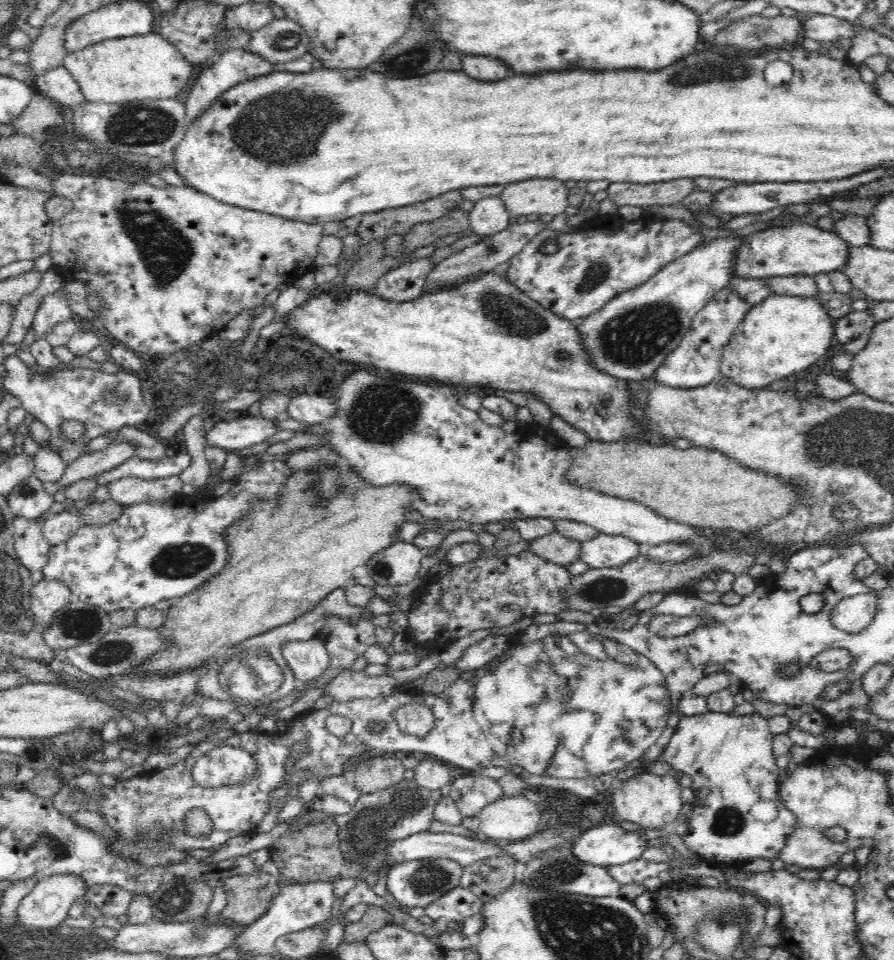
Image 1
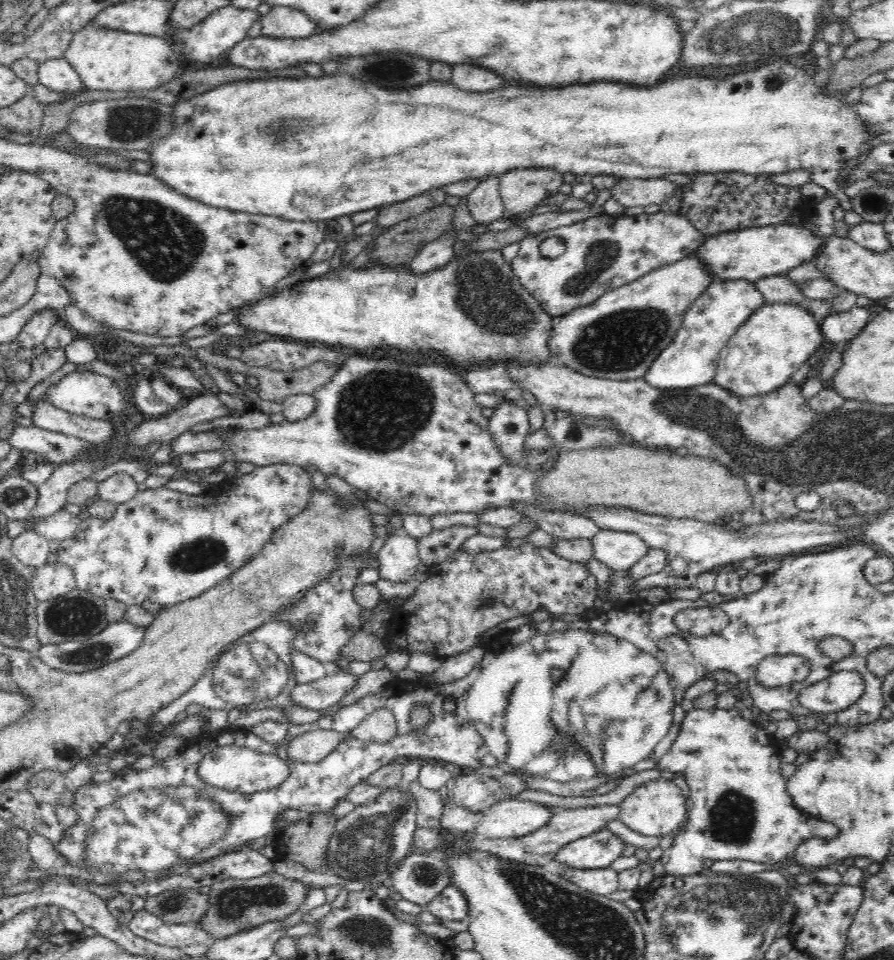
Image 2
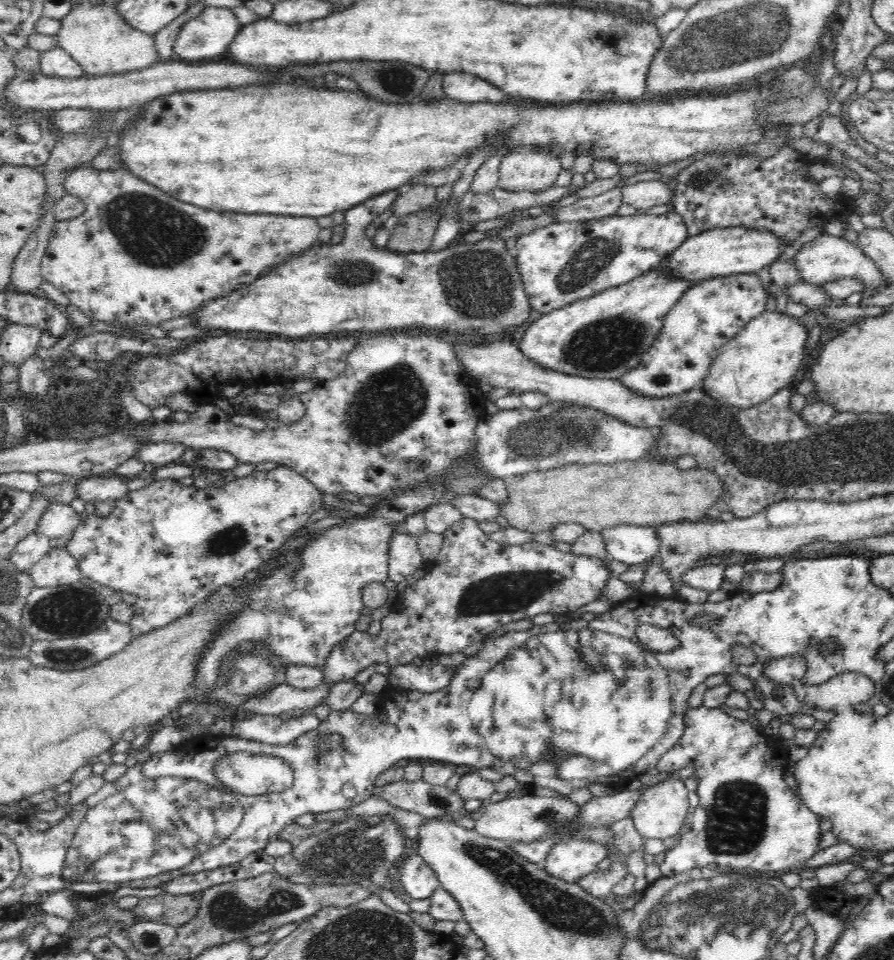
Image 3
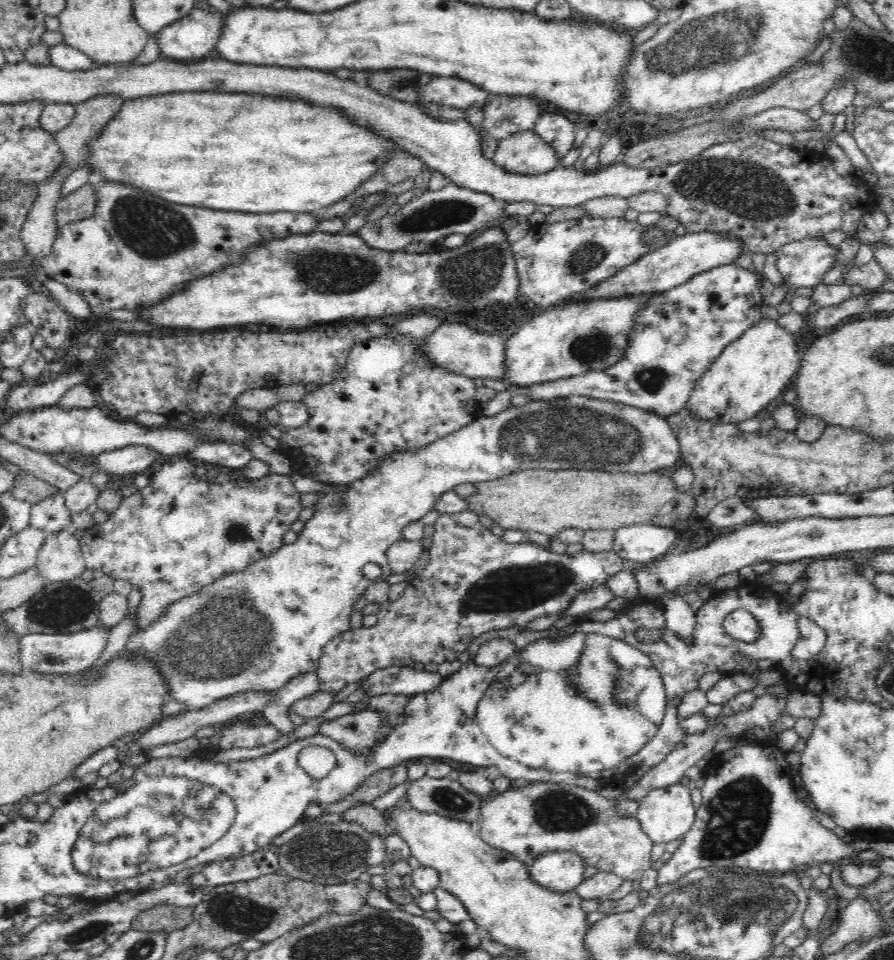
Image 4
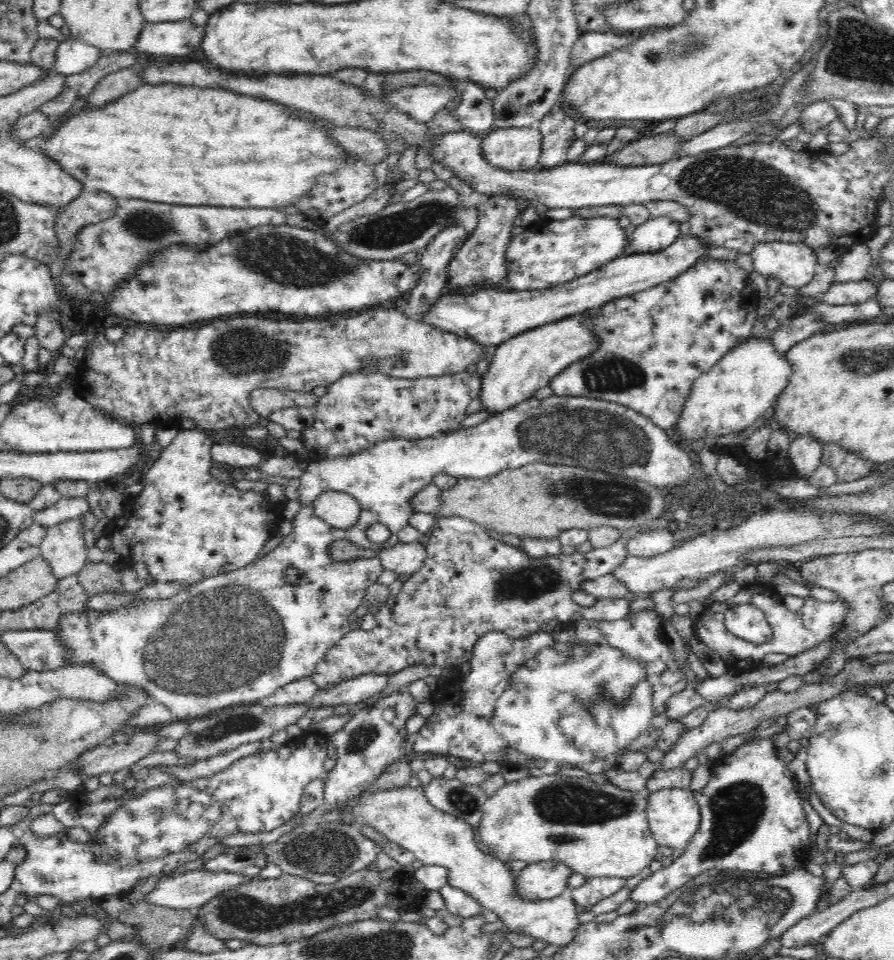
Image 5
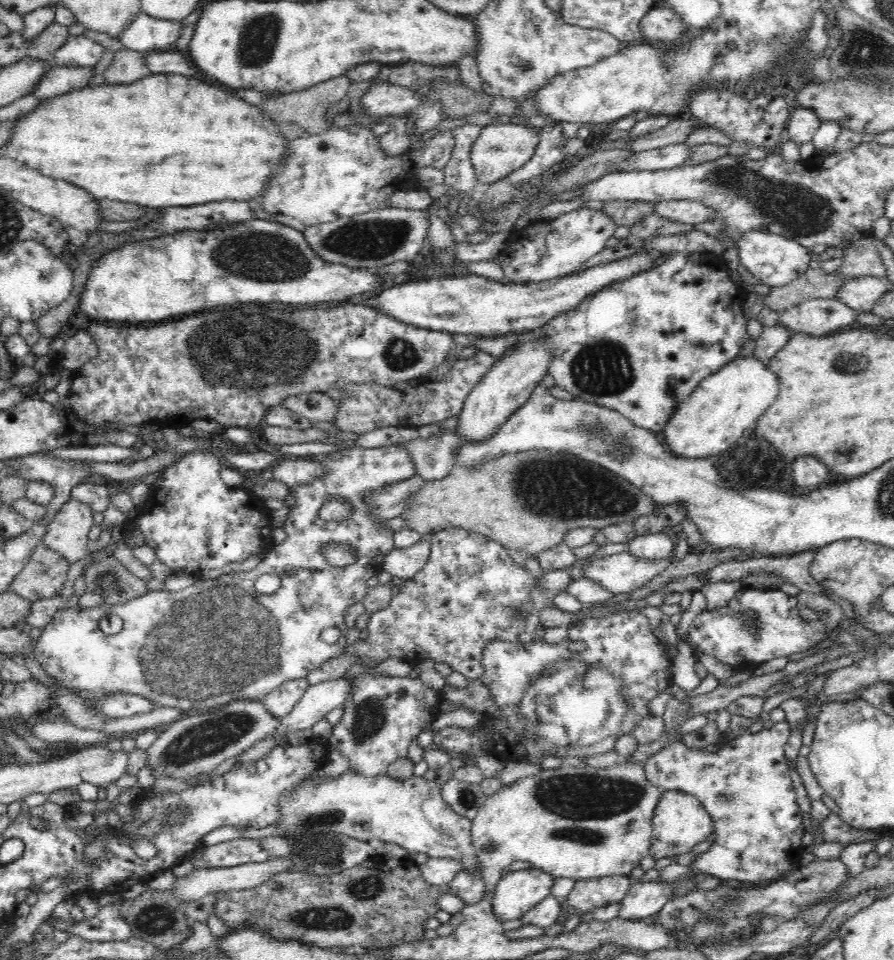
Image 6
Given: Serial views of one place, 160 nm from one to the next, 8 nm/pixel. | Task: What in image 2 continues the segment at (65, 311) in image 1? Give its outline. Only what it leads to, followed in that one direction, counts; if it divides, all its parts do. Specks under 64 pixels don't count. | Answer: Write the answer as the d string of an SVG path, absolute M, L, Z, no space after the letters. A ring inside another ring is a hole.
M42 309L34 313L23 325L18 340L23 348L33 349L42 344L52 327L63 319L61 313L54 309Z

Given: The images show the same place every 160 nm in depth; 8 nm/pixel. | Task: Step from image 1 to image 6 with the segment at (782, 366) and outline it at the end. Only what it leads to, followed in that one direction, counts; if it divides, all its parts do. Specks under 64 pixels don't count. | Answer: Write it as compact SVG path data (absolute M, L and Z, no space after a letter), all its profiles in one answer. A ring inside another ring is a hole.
M738 355L699 382L660 433L661 439L670 452L690 460L735 448L744 432L754 428L769 406L776 402L779 384L776 372L756 355Z

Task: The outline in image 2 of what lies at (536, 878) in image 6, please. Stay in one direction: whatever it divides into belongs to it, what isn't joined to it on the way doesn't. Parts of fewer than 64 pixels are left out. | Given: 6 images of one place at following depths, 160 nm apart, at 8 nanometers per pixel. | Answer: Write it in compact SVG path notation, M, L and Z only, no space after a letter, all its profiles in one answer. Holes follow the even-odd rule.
M600 829L560 847L555 864L575 869L610 867L624 854L625 842L611 830Z

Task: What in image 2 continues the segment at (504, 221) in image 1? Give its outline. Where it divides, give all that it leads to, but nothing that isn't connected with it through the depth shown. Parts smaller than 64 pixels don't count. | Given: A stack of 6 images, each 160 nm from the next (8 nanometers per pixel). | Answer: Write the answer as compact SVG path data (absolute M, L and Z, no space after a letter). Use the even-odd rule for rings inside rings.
M500 176L480 179L480 184L467 196L467 207L474 221L484 227L506 217L499 191Z

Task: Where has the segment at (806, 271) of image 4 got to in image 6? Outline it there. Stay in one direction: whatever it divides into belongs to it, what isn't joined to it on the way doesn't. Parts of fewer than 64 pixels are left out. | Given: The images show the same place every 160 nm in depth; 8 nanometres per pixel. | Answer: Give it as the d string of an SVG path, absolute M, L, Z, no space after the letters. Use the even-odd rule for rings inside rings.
M752 230L746 232L737 242L739 258L748 272L751 272L761 283L771 287L778 287L790 284L808 270L811 253L808 249L795 240L788 240L783 236L770 232Z

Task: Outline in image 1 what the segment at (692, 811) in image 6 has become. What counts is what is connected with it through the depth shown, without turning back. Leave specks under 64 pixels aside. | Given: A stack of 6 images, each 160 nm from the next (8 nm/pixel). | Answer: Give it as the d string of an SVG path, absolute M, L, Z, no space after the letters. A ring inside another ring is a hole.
M642 771L628 780L609 786L612 789L611 805L616 817L622 821L640 824L642 830L662 829L666 824L676 823L676 818L682 808L682 787L676 778L666 773L660 776Z

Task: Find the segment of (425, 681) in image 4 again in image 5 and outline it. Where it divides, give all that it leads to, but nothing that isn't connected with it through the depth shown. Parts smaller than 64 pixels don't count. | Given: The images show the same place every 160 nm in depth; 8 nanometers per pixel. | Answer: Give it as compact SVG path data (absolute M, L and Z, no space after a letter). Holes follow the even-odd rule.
M366 673L350 680L336 684L328 690L318 690L318 694L312 698L309 710L316 710L318 706L332 709L340 705L354 706L372 696L382 692L388 684L388 674Z

